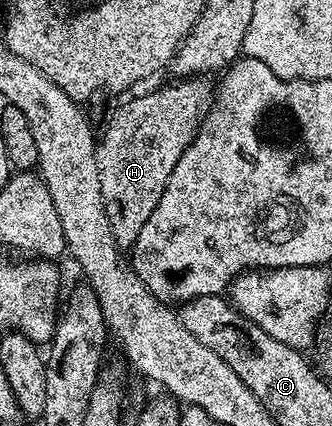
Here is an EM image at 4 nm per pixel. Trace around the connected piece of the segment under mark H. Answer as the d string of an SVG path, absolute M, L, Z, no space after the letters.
M199 76L180 79L175 82L177 85L168 85L165 89L154 90L153 93L144 93L141 97L118 106L116 114L109 119L104 134L99 134L96 146L98 179L102 183L102 199L117 249L131 250L132 244L142 232L142 226L146 224L146 219L154 215L154 207L158 207L158 199L162 199L162 191L166 191L166 183L174 167L178 167L178 159L182 159L184 149L196 138L200 123L214 100L213 86L208 86L204 81L207 80Z

